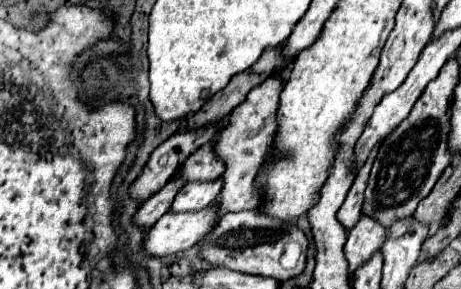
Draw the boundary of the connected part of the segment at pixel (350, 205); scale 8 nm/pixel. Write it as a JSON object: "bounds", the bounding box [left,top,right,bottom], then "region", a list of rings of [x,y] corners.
{"bounds":[336,149,376,231],"region":[[[376,149],[372,151],[372,155],[370,155],[370,159],[366,161],[366,165],[358,171],[358,175],[356,175],[356,179],[354,179],[354,183],[352,183],[352,189],[350,189],[348,195],[346,195],[346,201],[344,201],[344,205],[340,207],[338,215],[336,215],[336,217],[340,219],[340,223],[344,225],[346,231],[350,231],[350,227],[354,227],[356,221],[360,221],[360,217],[362,217],[364,189],[366,189],[366,181],[368,181],[368,175],[370,175],[370,167],[372,167],[374,157],[376,157]]]}

